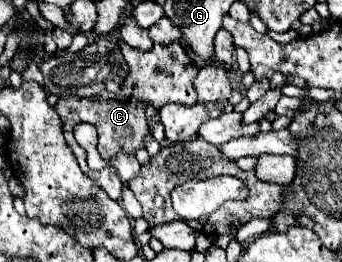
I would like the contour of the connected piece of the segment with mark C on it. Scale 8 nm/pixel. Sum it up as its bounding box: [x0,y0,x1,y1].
[56,42,198,200]

